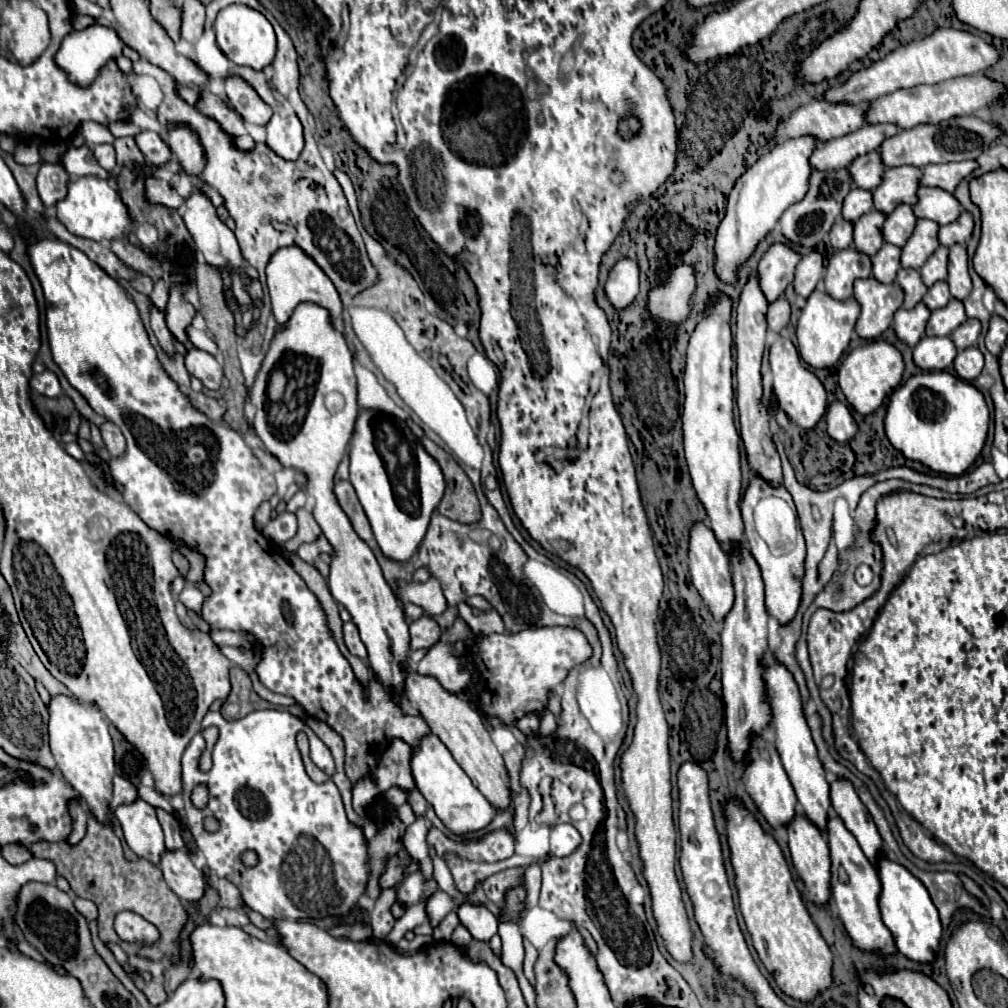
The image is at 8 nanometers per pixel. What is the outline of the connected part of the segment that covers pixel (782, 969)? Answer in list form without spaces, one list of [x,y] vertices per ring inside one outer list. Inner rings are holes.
[[[738,798],[724,802],[724,818],[728,818],[726,836],[732,868],[736,872],[738,904],[752,944],[784,994],[798,1000],[812,1000],[832,982],[832,952],[814,926],[802,896],[792,882],[778,842],[762,830],[756,816],[748,814]]]

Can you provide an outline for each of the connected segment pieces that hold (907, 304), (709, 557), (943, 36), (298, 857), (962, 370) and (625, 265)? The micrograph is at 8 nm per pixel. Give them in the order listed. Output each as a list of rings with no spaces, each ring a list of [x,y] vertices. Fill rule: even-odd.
[[[900,268],[898,270],[898,278],[896,282],[902,286],[906,298],[904,298],[904,308],[914,308],[922,296],[926,294],[926,286],[920,278],[920,272],[918,270],[908,270],[908,268]]]
[[[696,522],[692,526],[692,530],[690,530],[688,566],[690,566],[692,584],[700,592],[702,600],[706,602],[706,606],[710,608],[710,614],[714,616],[714,620],[718,624],[722,624],[724,622],[724,614],[728,614],[728,610],[732,610],[732,602],[734,602],[732,570],[730,570],[730,560],[728,560],[726,552],[718,546],[718,542],[714,538],[714,532],[706,524],[702,524],[702,522]]]
[[[936,28],[932,34],[920,40],[898,46],[894,52],[874,62],[870,68],[864,68],[852,74],[844,86],[830,88],[824,94],[824,98],[830,102],[860,104],[860,102],[876,100],[884,94],[892,94],[900,88],[912,88],[920,84],[938,84],[948,78],[984,72],[996,66],[996,58],[1000,58],[1000,54],[996,54],[996,48],[988,44],[986,40],[982,40],[980,36],[974,36],[964,30],[954,30],[954,28]]]
[[[256,710],[246,714],[240,720],[224,720],[220,712],[208,712],[202,720],[202,730],[216,726],[220,736],[212,750],[212,768],[210,772],[198,772],[198,756],[206,748],[202,732],[198,732],[190,746],[182,756],[182,780],[184,780],[184,808],[186,808],[186,826],[190,828],[198,852],[206,856],[208,866],[220,876],[228,878],[238,886],[242,898],[248,908],[260,912],[268,920],[290,918],[290,920],[306,920],[306,918],[324,918],[324,916],[344,916],[354,906],[356,900],[364,894],[364,886],[368,880],[368,852],[366,840],[360,828],[352,826],[346,818],[344,804],[340,792],[332,780],[336,774],[334,758],[324,742],[296,716],[282,710]],[[298,732],[304,732],[310,742],[310,756],[314,764],[326,772],[328,780],[324,784],[316,784],[304,770],[300,750],[296,746]],[[206,784],[208,788],[208,804],[206,808],[196,808],[190,800],[194,786]],[[206,816],[214,816],[220,822],[220,830],[210,834],[204,830],[202,820]],[[246,850],[256,852],[258,864],[246,866],[242,862],[242,854]]]
[[[970,346],[968,350],[960,350],[954,360],[954,368],[962,380],[972,382],[984,368],[984,356],[978,350],[978,346]]]
[[[622,258],[614,264],[606,280],[606,294],[616,308],[628,306],[638,294],[640,266],[632,258]]]

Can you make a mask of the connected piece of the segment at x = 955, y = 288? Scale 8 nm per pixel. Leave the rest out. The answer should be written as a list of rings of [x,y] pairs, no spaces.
[[[956,244],[950,248],[948,284],[950,284],[952,296],[958,300],[968,298],[968,294],[972,292],[972,280],[968,274],[968,252],[964,244]]]

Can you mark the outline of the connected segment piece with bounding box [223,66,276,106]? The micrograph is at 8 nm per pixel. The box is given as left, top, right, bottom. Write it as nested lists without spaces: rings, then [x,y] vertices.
[[[236,66],[233,70],[228,70],[223,79],[230,76],[244,78],[244,82],[248,82],[248,84],[250,84],[258,94],[260,94],[260,98],[262,98],[268,106],[276,106],[276,100],[272,98],[270,86],[268,86],[268,82],[266,82],[266,78],[264,78],[264,74],[262,74],[262,72],[256,72],[256,70],[248,68],[248,66]]]

